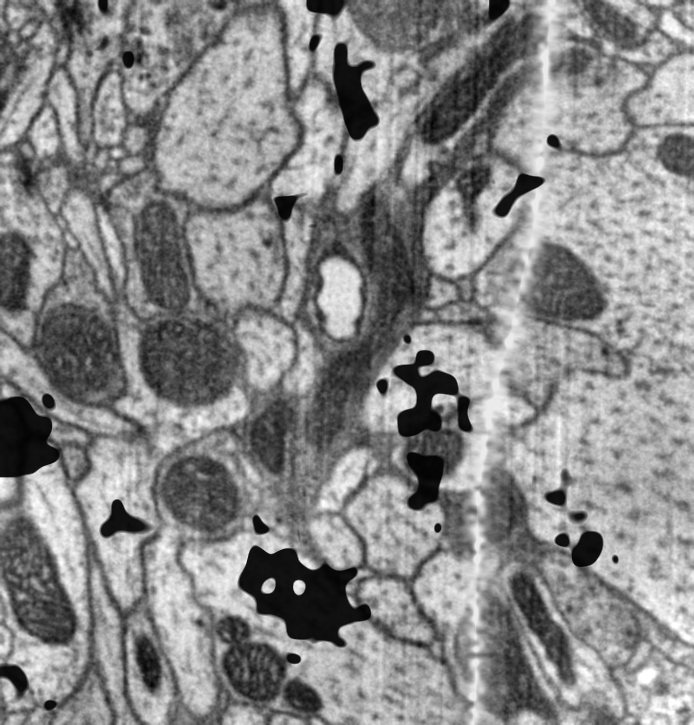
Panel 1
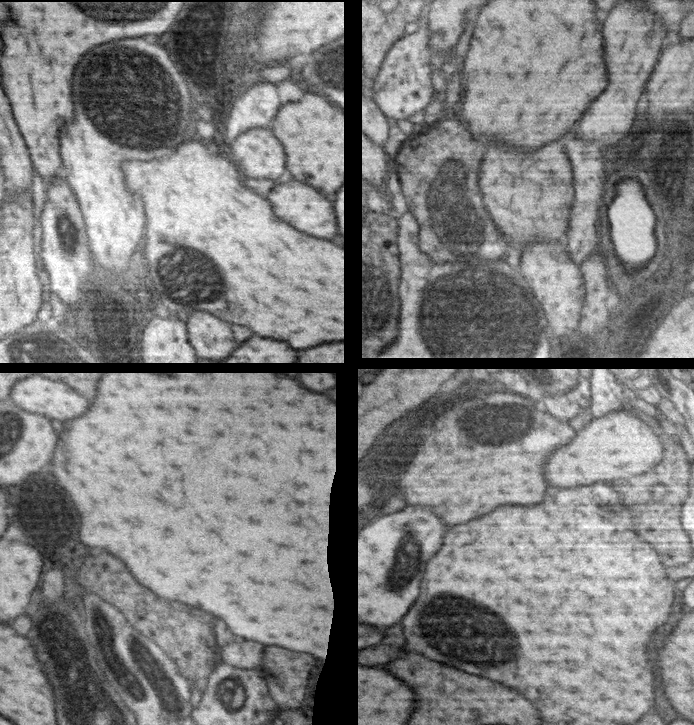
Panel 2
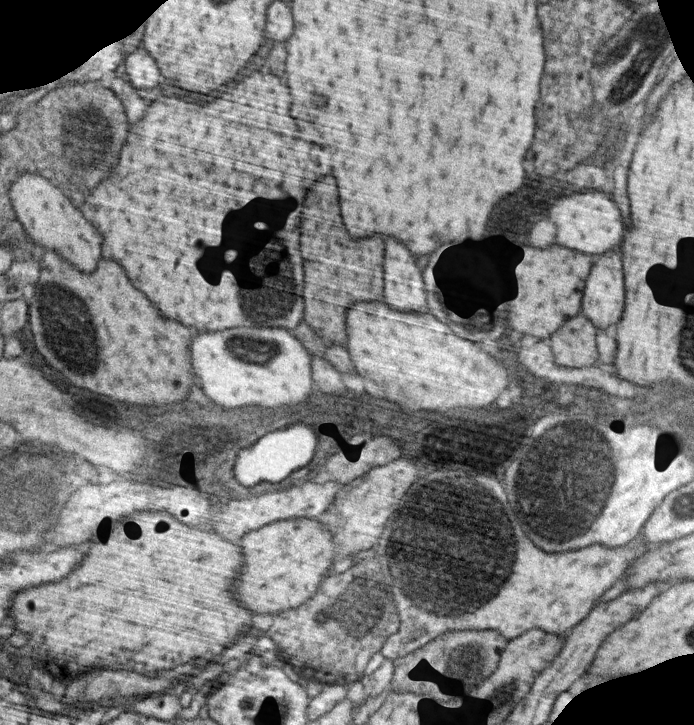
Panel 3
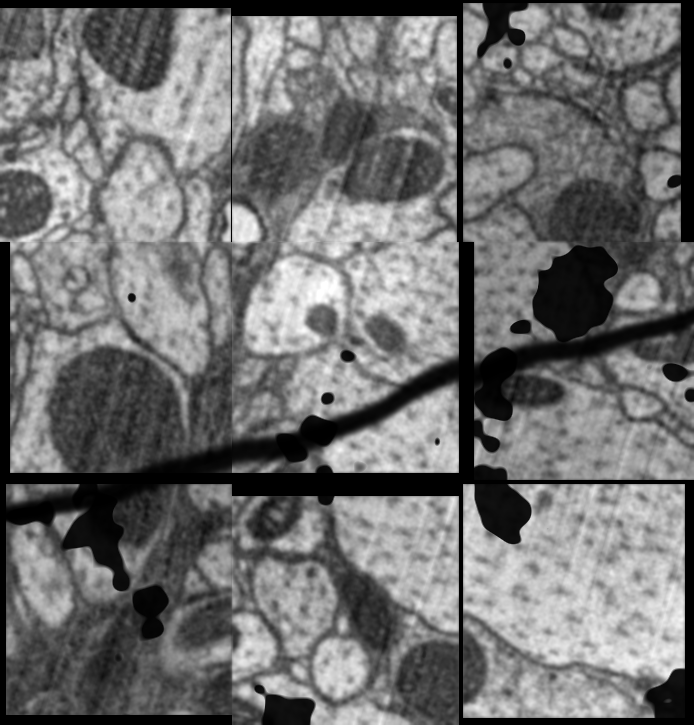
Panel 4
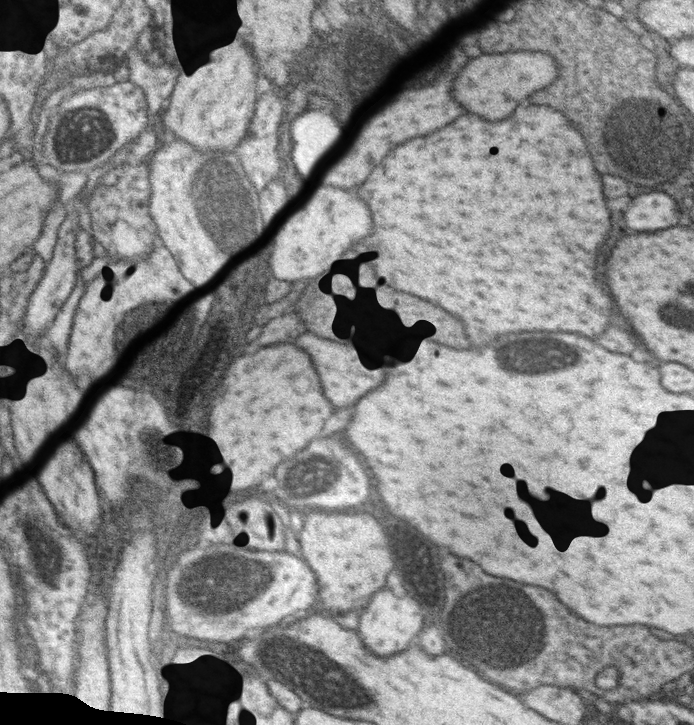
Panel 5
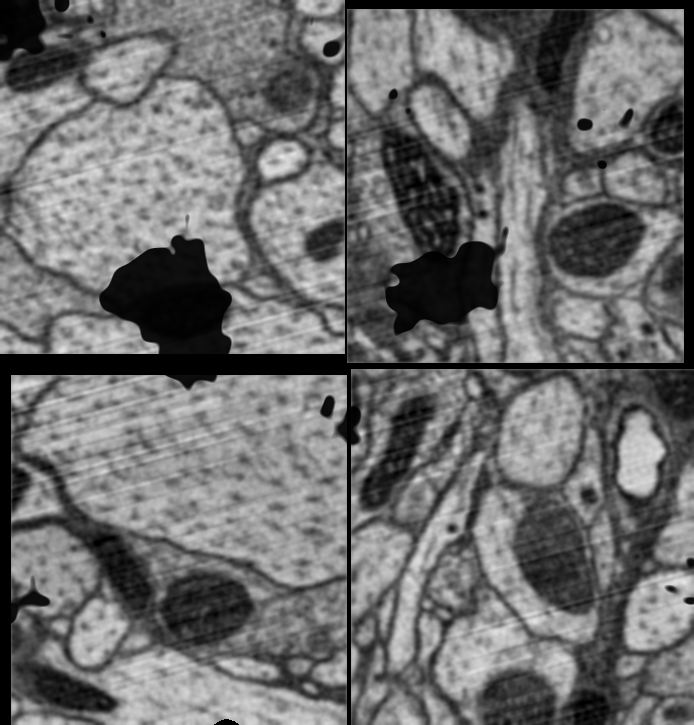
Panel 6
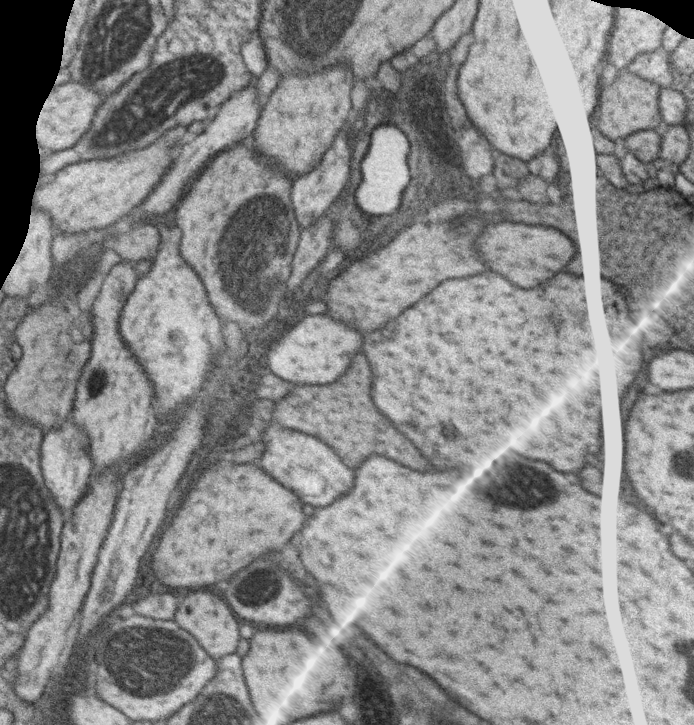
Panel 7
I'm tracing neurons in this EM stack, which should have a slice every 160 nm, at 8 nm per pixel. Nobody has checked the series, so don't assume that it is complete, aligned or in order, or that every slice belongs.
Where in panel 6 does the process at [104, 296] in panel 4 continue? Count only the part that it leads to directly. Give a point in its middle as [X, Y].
[450, 584]

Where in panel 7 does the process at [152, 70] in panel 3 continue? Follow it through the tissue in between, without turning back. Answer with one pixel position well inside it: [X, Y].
[677, 370]

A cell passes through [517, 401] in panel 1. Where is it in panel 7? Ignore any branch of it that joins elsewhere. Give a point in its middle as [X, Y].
[305, 466]

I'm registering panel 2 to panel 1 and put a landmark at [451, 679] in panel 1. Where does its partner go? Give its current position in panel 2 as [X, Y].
[21, 657]

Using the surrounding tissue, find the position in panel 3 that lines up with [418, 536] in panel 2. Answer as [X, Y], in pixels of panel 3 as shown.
[193, 337]

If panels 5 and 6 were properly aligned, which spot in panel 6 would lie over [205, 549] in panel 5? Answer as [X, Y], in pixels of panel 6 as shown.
[592, 205]

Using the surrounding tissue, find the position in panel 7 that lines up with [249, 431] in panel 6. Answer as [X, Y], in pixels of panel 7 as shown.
[550, 599]

